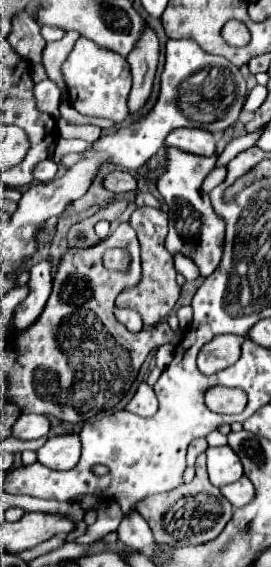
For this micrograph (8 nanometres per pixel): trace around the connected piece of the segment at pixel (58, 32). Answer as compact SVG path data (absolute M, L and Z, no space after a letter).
M44 25L42 27L42 37L46 39L46 41L58 41L58 39L62 39L66 35L66 29L62 29L62 27L54 27L54 25Z

